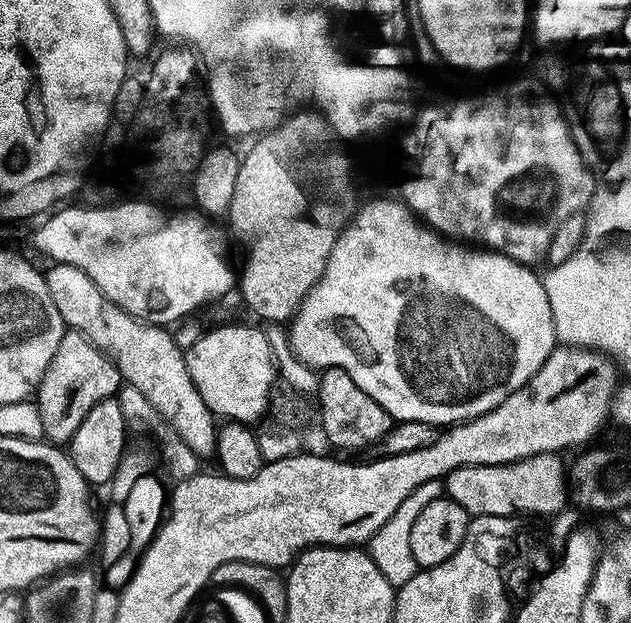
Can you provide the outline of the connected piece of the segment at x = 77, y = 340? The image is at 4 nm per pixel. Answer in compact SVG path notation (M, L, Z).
M65 331L62 346L54 354L54 362L40 384L38 407L42 414L45 437L53 445L71 445L74 434L78 434L82 422L98 402L119 397L122 391L122 377L116 362L100 352L80 332Z

